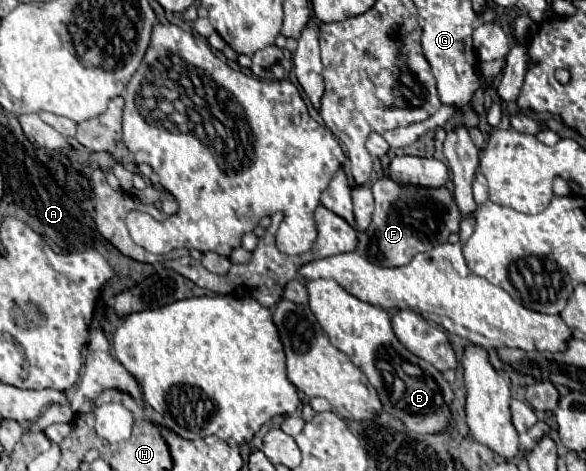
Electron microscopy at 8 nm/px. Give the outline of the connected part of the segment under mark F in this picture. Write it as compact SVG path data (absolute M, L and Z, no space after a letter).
M380 177L372 181L374 193L374 215L370 227L364 231L368 239L360 239L358 253L370 263L382 267L400 267L408 265L416 253L430 251L448 241L452 233L460 231L460 209L454 201L454 195L446 187L420 187L420 185L402 185L392 177Z

